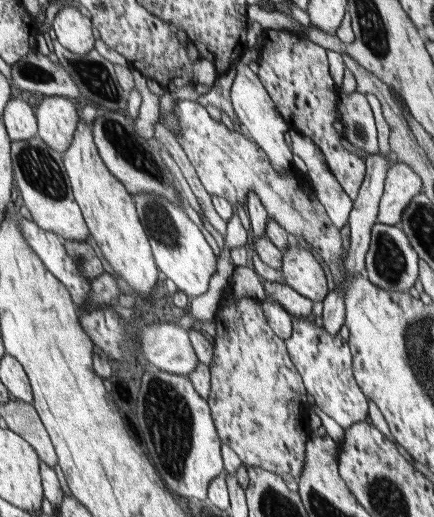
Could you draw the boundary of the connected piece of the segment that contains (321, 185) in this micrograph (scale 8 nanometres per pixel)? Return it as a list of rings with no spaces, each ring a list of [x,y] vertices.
[[[293,130],[289,132],[289,138],[291,138],[289,148],[307,166],[305,176],[309,178],[319,202],[325,206],[325,212],[331,218],[331,222],[341,230],[349,222],[349,212],[353,208],[353,200],[343,192],[341,184],[335,180],[335,176],[327,168],[323,152],[319,150],[317,144],[313,144],[313,140],[309,140]]]

